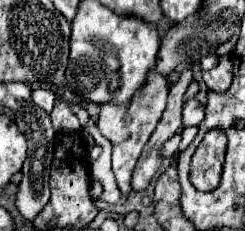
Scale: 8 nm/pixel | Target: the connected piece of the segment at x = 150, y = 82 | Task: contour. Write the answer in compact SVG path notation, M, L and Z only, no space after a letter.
M151 70L147 80L145 80L145 86L137 92L137 96L133 96L129 108L101 106L97 128L113 144L113 154L111 154L113 156L113 174L115 174L117 186L123 194L131 192L131 176L133 176L133 170L135 170L135 162L137 162L143 146L147 144L151 132L155 130L155 126L157 126L157 122L159 122L159 118L165 110L167 92L169 92L167 80L163 76L157 76L155 70Z

